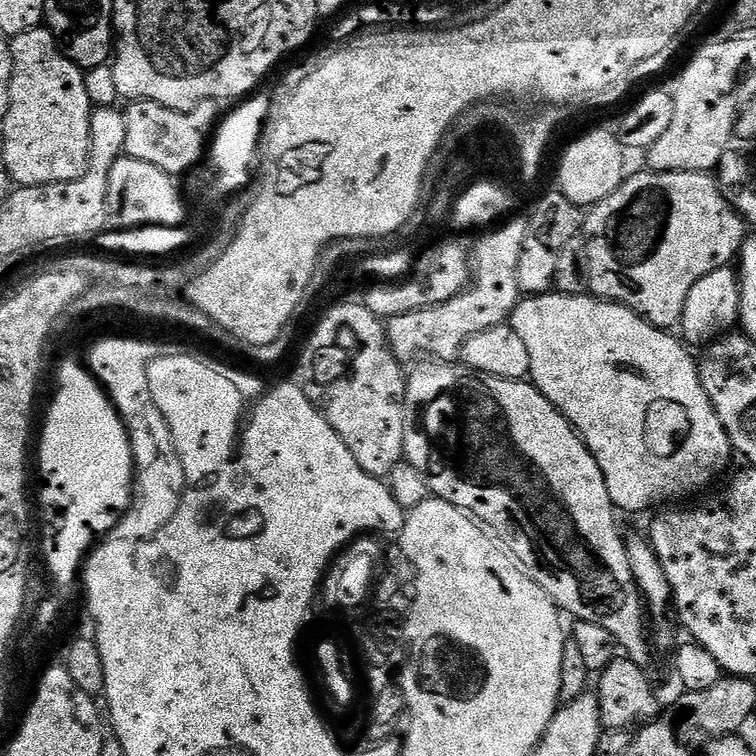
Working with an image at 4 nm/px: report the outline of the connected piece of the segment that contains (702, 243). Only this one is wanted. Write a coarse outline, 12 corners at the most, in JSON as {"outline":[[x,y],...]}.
{"outline":[[707,172],[629,175],[582,220],[590,292],[656,328],[746,221]]}

